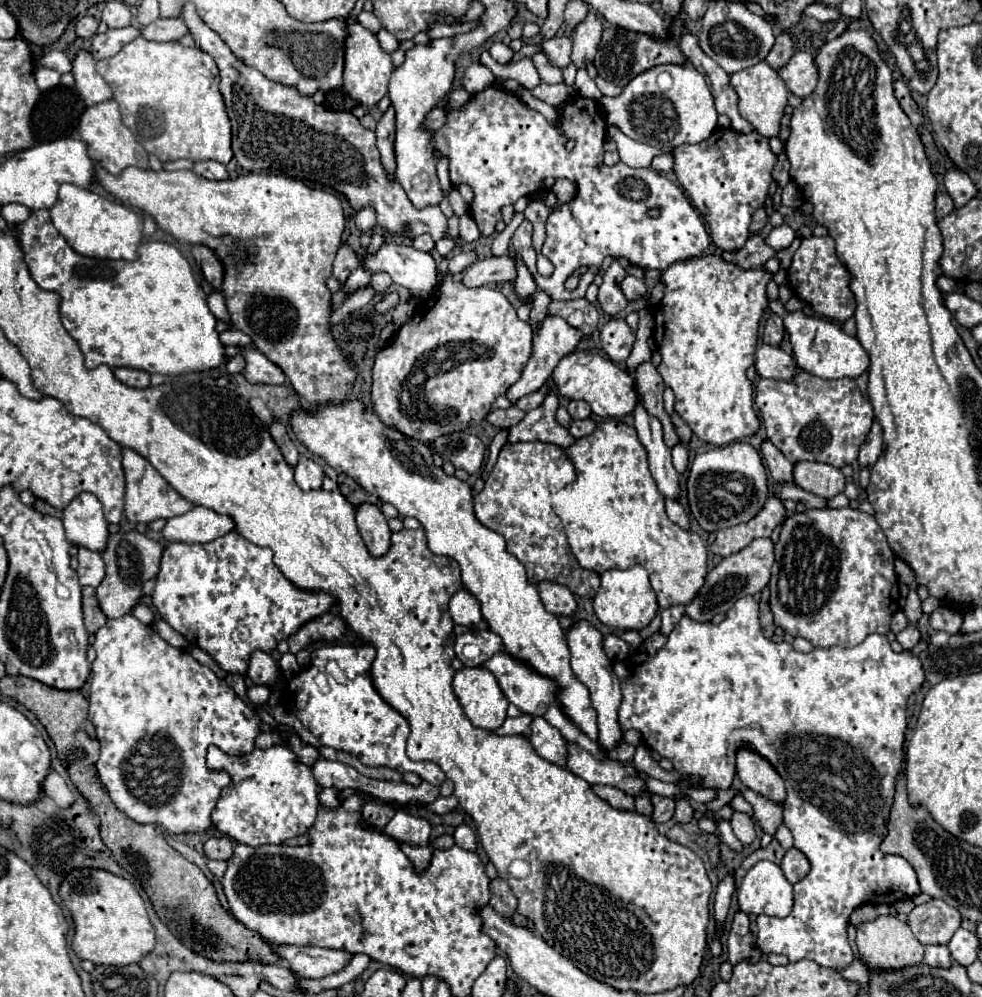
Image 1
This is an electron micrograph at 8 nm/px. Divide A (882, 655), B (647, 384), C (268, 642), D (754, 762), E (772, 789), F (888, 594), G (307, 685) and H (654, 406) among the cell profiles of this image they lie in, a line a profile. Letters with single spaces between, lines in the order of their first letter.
A
B H
C
D E
F
G

